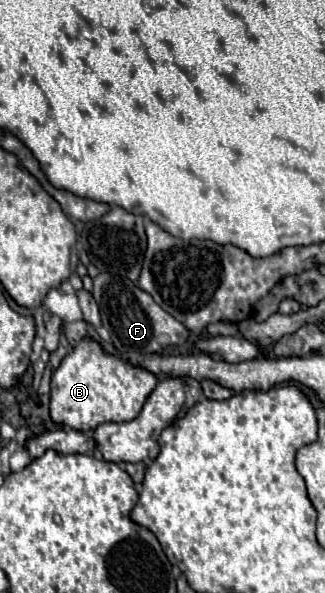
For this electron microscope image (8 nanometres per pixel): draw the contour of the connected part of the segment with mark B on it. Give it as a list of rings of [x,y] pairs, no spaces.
[[[84,338],[76,348],[60,362],[50,382],[50,416],[56,424],[68,426],[78,432],[92,432],[104,422],[134,420],[158,378],[152,372],[134,368],[132,364],[104,354],[100,344],[92,338]]]

